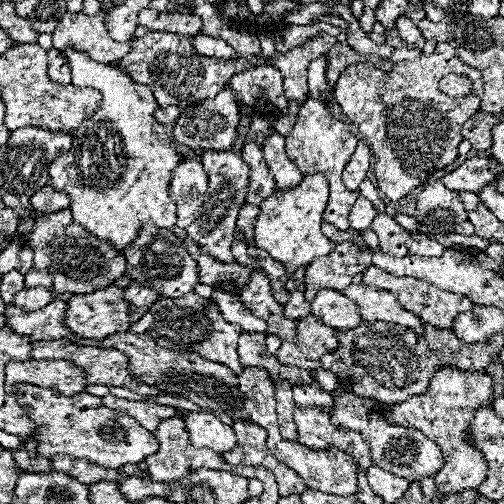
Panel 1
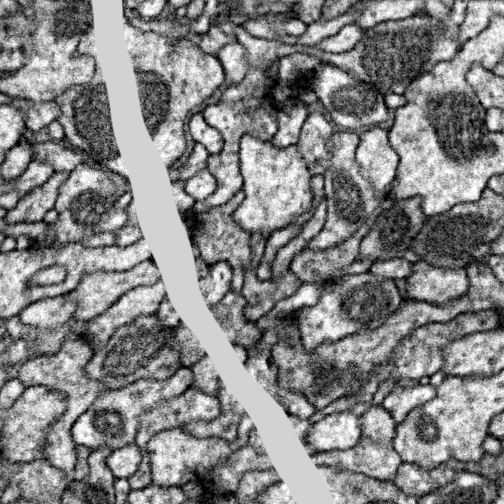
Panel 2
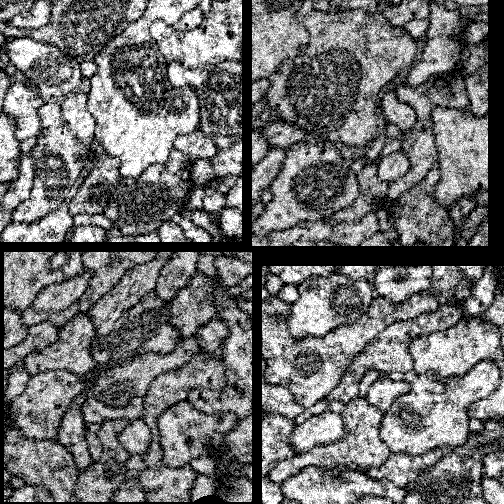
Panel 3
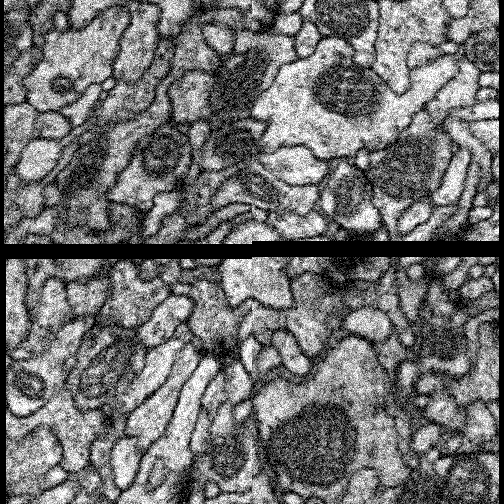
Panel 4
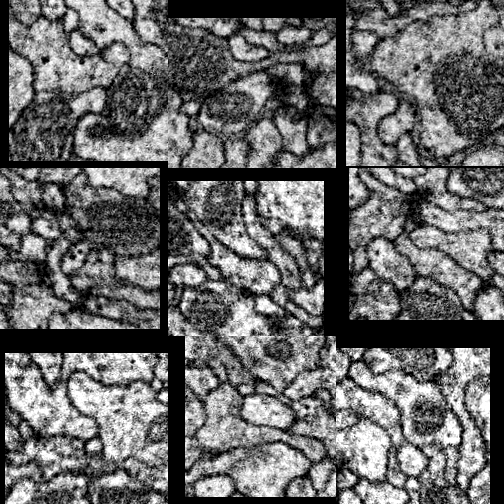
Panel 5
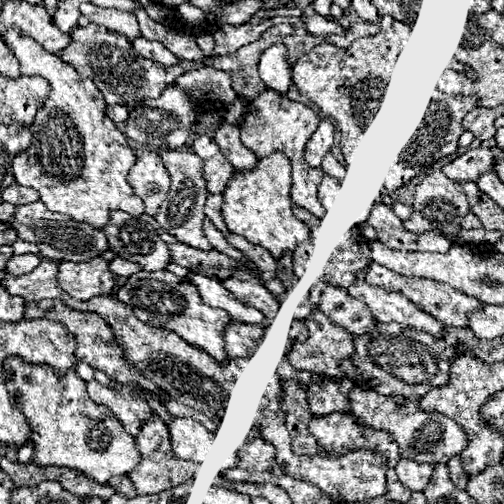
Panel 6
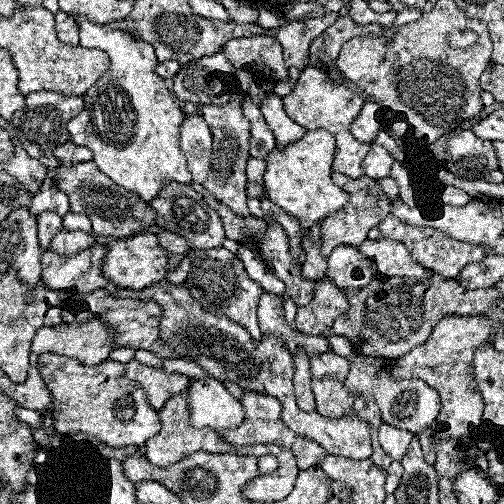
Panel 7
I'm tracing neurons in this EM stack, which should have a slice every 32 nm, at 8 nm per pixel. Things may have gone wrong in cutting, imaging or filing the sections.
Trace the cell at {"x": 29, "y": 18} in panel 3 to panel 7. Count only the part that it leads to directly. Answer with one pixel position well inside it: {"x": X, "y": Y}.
{"x": 206, "y": 8}

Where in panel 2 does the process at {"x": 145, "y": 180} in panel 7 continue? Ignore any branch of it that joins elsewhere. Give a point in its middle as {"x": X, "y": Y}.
{"x": 446, "y": 154}

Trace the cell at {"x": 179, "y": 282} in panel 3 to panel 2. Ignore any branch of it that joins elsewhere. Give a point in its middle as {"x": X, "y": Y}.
{"x": 210, "y": 290}

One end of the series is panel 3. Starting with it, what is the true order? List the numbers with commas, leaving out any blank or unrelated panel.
3, 5, 2, 4, 6, 1, 7

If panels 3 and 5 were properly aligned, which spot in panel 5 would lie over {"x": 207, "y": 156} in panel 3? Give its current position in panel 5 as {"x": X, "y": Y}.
{"x": 47, "y": 183}

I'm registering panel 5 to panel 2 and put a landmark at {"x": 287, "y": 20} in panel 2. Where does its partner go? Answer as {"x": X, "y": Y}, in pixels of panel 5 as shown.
{"x": 294, "y": 27}

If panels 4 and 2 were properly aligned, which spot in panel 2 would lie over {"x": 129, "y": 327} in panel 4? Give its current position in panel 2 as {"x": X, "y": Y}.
{"x": 177, "y": 334}

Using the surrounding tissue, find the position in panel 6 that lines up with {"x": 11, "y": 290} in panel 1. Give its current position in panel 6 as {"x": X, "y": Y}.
{"x": 0, "y": 256}

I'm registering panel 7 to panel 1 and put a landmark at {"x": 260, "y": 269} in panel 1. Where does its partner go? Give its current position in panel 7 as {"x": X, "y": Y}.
{"x": 277, "y": 224}

